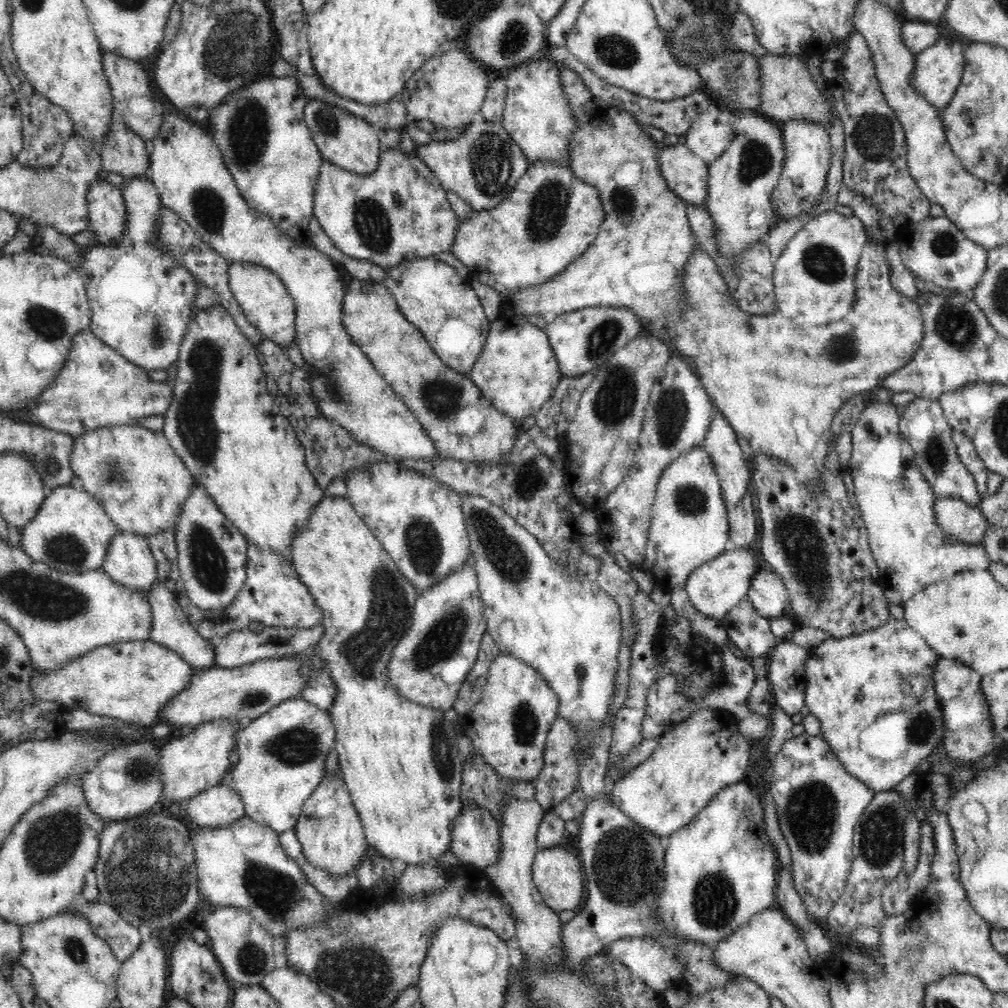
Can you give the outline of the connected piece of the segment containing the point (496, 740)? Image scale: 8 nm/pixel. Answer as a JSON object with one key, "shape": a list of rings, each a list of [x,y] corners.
{"shape":[[[500,654],[491,664],[488,680],[484,687],[481,699],[471,712],[460,721],[464,733],[472,739],[474,750],[484,757],[500,777],[516,779],[517,781],[532,781],[540,770],[544,768],[544,744],[552,722],[558,718],[558,697],[548,681],[533,669],[512,655]]]}

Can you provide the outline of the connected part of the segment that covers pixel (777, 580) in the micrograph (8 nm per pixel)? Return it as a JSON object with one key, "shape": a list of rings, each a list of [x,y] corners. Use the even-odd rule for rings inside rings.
{"shape":[[[757,571],[752,578],[747,598],[753,602],[758,614],[772,619],[783,617],[788,604],[788,591],[782,577],[776,572]]]}

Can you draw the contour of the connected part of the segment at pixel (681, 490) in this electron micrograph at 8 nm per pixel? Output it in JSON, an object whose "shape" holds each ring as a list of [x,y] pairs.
{"shape":[[[702,446],[672,460],[661,474],[651,509],[645,564],[665,591],[684,588],[690,573],[724,554],[729,535],[729,511],[721,494],[712,457]]]}

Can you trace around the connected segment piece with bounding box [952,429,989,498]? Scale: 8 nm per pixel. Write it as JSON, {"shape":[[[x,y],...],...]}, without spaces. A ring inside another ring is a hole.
{"shape":[[[953,429],[952,438],[956,445],[958,458],[974,477],[977,488],[980,491],[981,497],[987,495],[988,470],[984,470],[985,466],[980,455],[976,452],[975,446],[972,444],[972,439],[968,438],[962,431]]]}

